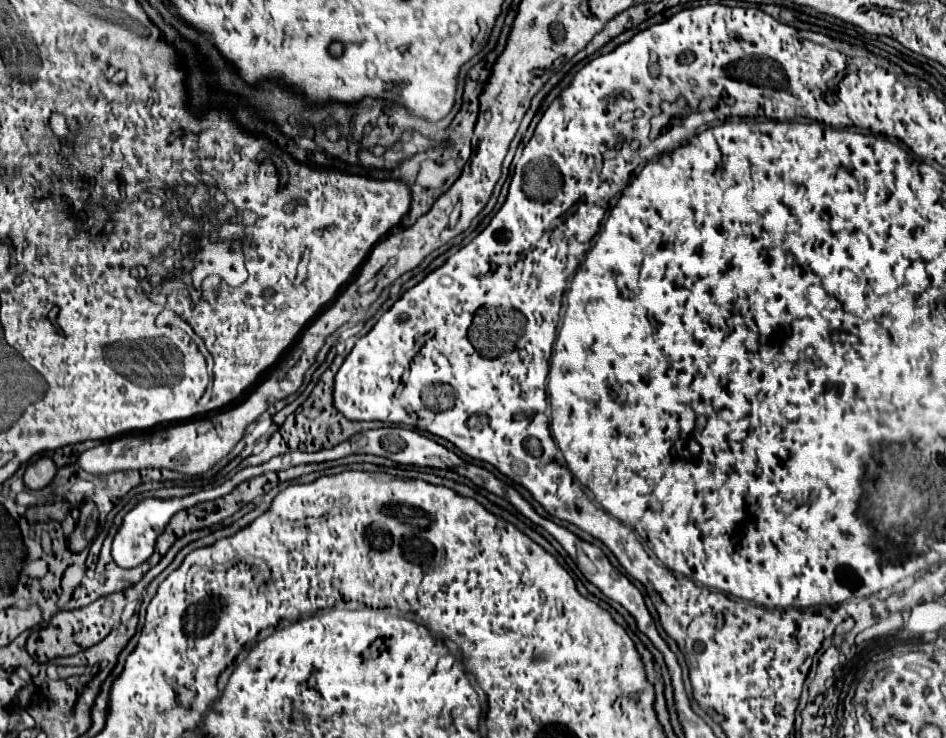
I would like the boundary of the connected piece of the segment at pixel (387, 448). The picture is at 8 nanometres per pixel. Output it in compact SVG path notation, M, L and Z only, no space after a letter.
M385 426L382 428L375 428L375 430L365 430L365 432L359 432L359 434L353 434L349 440L333 446L331 450L319 450L319 452L313 452L313 454L307 454L307 452L289 452L289 454L283 454L283 456L277 456L273 458L271 462L271 470L277 472L277 470L287 470L295 464L311 464L311 462L327 462L327 460L339 460L339 458L345 458L349 454L377 454L377 456L385 456L397 464L405 464L405 466L421 466L421 468L447 468L447 470L453 470L465 478L469 478L473 484L493 492L493 494L499 494L499 496L505 496L507 494L507 488L503 486L503 482L499 478L495 478L489 470L481 468L481 466L475 466L471 462L465 462L463 458L459 458L455 452L447 450L445 446L437 444L435 440L429 440L427 436L419 434L417 430L409 430L404 426Z

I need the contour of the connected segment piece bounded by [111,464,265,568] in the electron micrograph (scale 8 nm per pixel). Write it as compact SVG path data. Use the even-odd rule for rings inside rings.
M261 464L261 466L247 466L245 470L239 470L233 478L229 478L227 482L223 482L221 486L211 488L211 490L201 490L201 492L195 492L195 494L189 494L189 496L181 496L181 498L145 498L145 500L141 500L141 502L125 516L121 528L117 530L117 534L115 534L115 538L113 538L113 550L111 550L111 554L113 554L115 564L121 566L121 568L135 568L135 566L143 564L143 562L153 554L155 540L157 540L157 536L165 530L165 526L167 526L167 522L171 520L173 514L177 514L179 510L185 510L185 508L189 508L189 506L195 506L195 504L199 504L199 502L215 500L215 498L219 498L219 496L229 494L229 492L241 482L241 474L245 474L245 478L249 478L249 476L257 476L257 474L261 474L261 472L265 472L265 464Z

